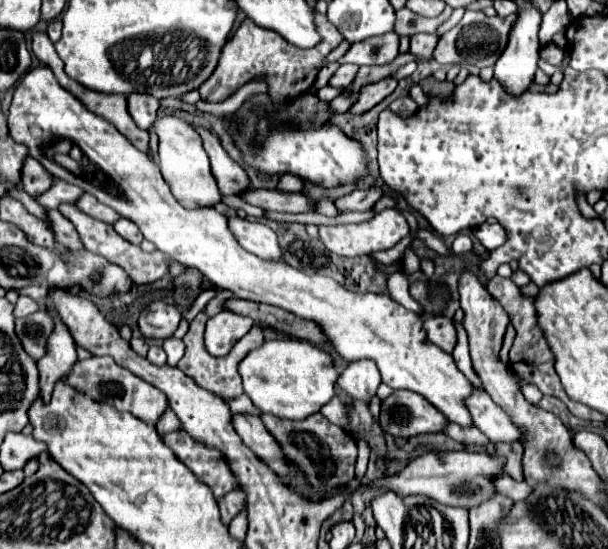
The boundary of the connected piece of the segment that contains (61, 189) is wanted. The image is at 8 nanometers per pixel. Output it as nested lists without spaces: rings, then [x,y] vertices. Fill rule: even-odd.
[[[56,180],[54,186],[48,188],[48,192],[40,194],[40,198],[36,198],[36,202],[44,208],[58,208],[60,202],[74,202],[76,194],[84,194],[78,186],[66,184],[62,180]]]

